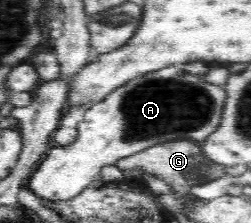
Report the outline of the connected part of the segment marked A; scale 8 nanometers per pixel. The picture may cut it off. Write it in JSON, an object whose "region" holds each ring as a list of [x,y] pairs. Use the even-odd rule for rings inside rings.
{"region":[[[169,65],[135,77],[125,85],[113,89],[100,103],[90,106],[77,125],[77,139],[69,146],[52,148],[35,167],[26,185],[40,201],[71,201],[81,191],[93,185],[93,179],[101,173],[105,165],[116,164],[124,157],[165,141],[189,139],[204,142],[219,127],[226,99],[227,92],[222,86],[205,80],[201,75],[185,72],[183,65]]]}

